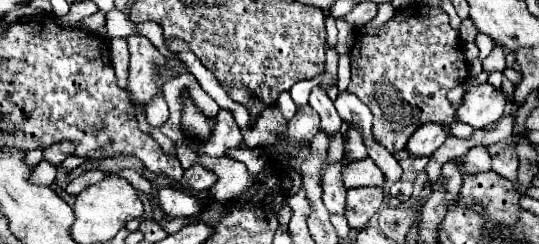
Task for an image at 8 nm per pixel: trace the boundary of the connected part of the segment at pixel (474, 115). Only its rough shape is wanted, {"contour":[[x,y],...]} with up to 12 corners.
{"contour":[[472,86],[458,120],[474,128],[498,122],[506,108],[502,88]]}

